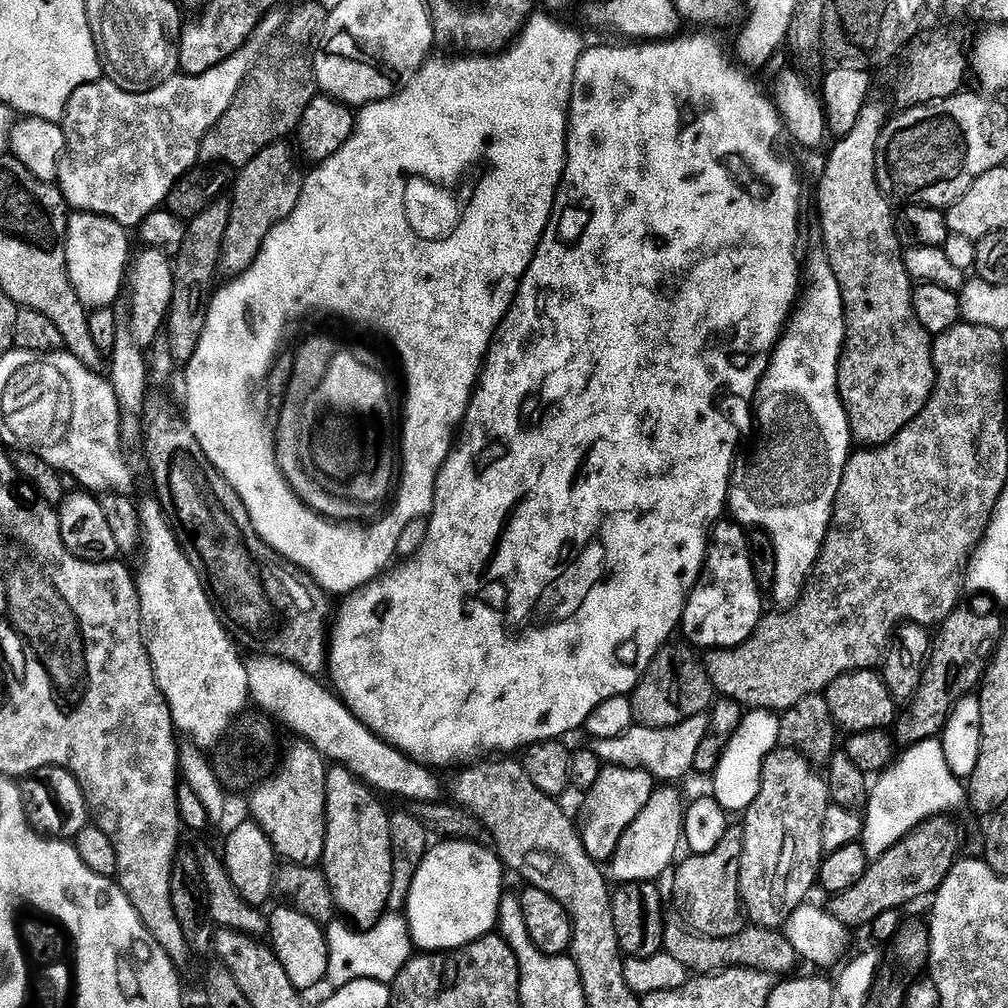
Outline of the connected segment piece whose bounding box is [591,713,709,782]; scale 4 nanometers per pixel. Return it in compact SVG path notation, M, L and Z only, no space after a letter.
M703 713L666 728L649 725L633 725L620 737L595 738L591 741L592 752L601 763L611 767L642 769L651 773L660 782L678 782L693 771L698 747L707 734L709 717Z

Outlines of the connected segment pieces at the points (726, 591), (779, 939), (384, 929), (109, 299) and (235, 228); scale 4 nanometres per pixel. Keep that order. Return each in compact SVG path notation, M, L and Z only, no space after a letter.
M724 518L710 533L704 571L688 593L682 621L687 643L697 649L737 648L739 644L745 644L762 623L760 615L764 612L764 600L760 597L760 584L752 565L752 548L744 532L747 532L745 525Z
M669 915L665 919L663 951L682 962L683 966L688 968L689 973L709 974L726 971L728 968L744 967L775 974L786 974L789 973L786 971L798 963L794 946L787 941L781 931L748 926L728 938L710 938L709 936L699 936L679 915L676 916Z
M394 910L385 912L378 923L364 929L352 927L342 920L327 925L325 936L328 946L326 982L331 989L341 988L360 980L395 983L398 974L411 960L414 945L409 934L408 921Z
M77 210L71 215L67 217L64 234L70 282L85 308L111 308L117 303L115 300L119 298L120 291L123 293L126 288L126 273L130 268L129 233L110 217Z
M285 141L262 150L237 176L239 178L234 182L233 190L235 184L236 188L231 199L231 218L223 240L221 257L223 269L232 270L234 274L247 271L261 252L268 234L292 216L301 200L306 179L303 170L301 172L298 168L291 146Z

